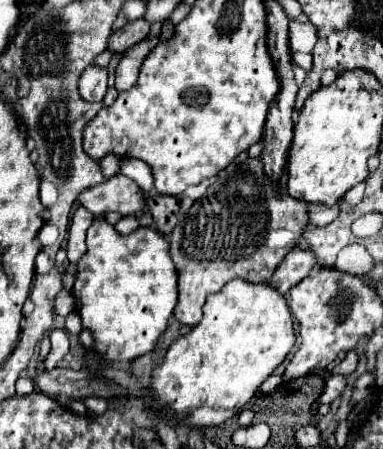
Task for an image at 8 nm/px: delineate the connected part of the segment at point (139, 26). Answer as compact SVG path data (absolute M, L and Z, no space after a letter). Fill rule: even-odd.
M145 17L135 19L133 23L127 23L123 29L119 29L119 31L115 31L115 33L111 35L109 49L111 49L111 51L117 51L117 53L127 51L129 47L133 47L135 43L139 43L141 39L147 37L149 27L151 27L151 23L147 23Z

